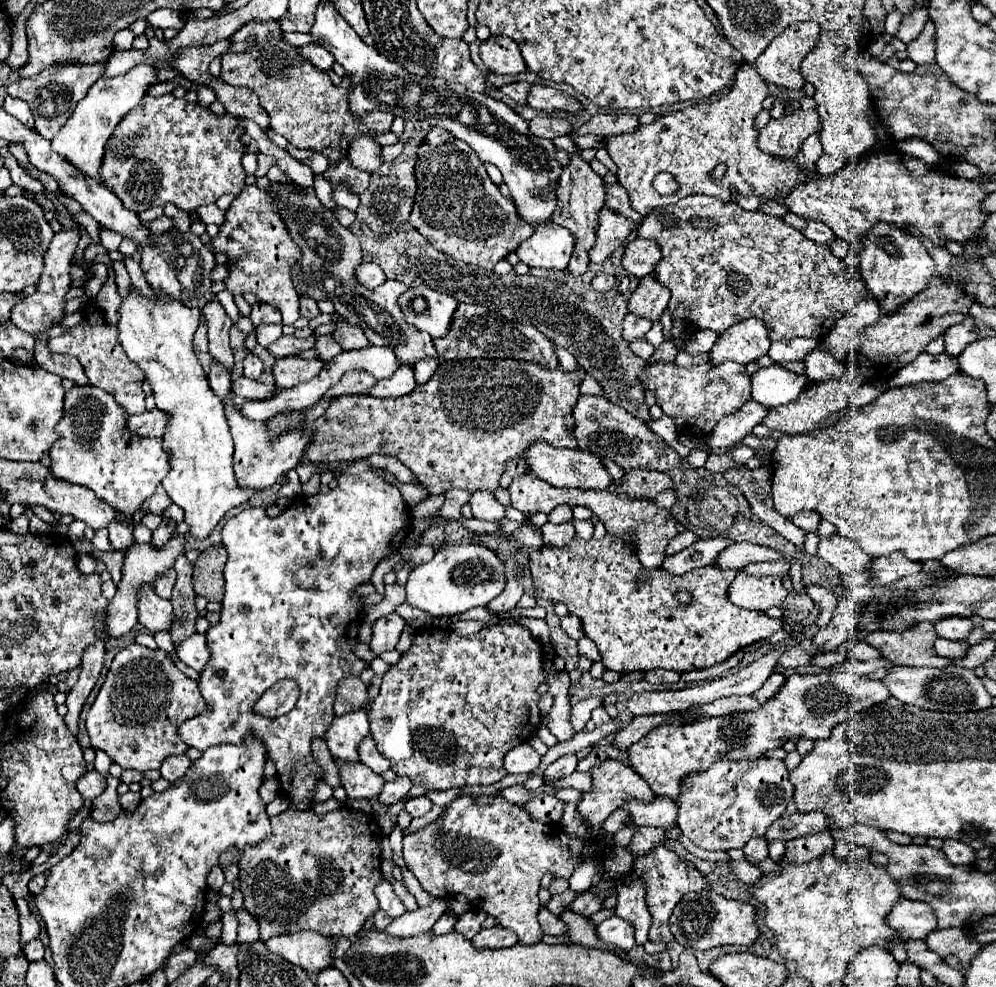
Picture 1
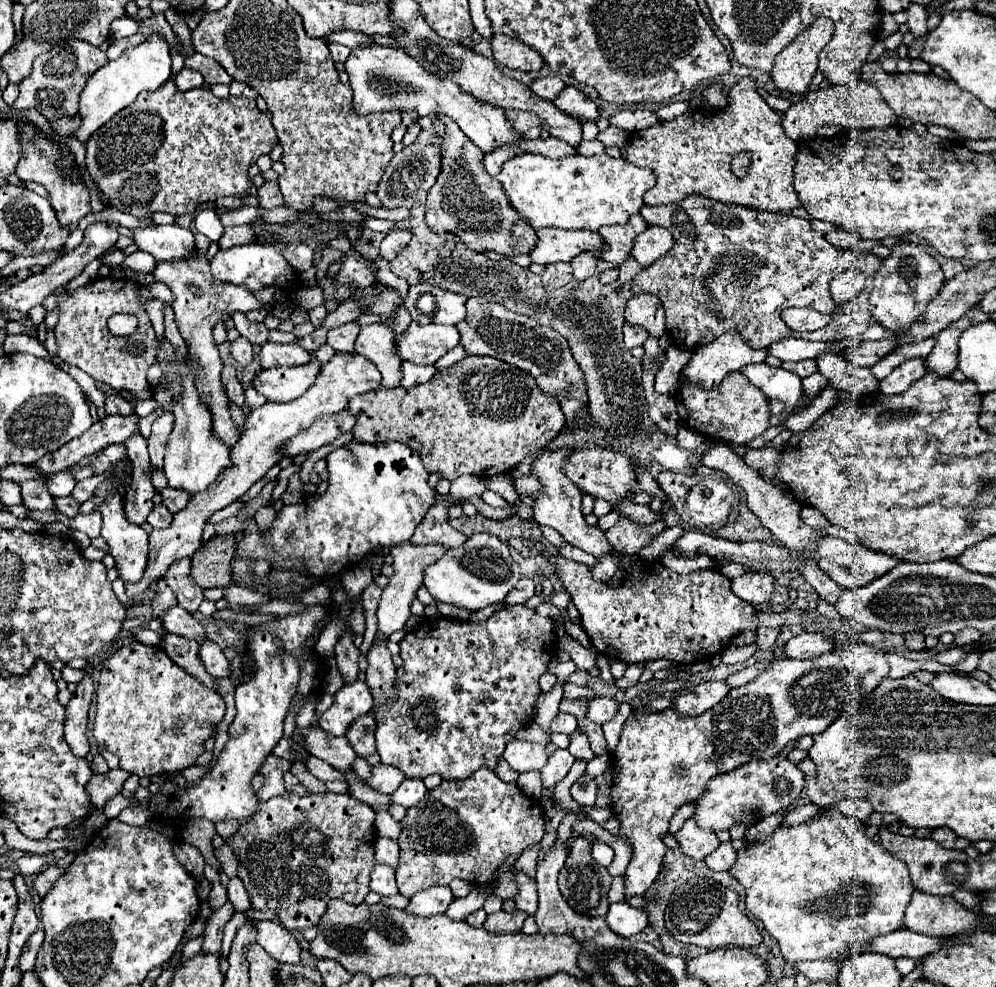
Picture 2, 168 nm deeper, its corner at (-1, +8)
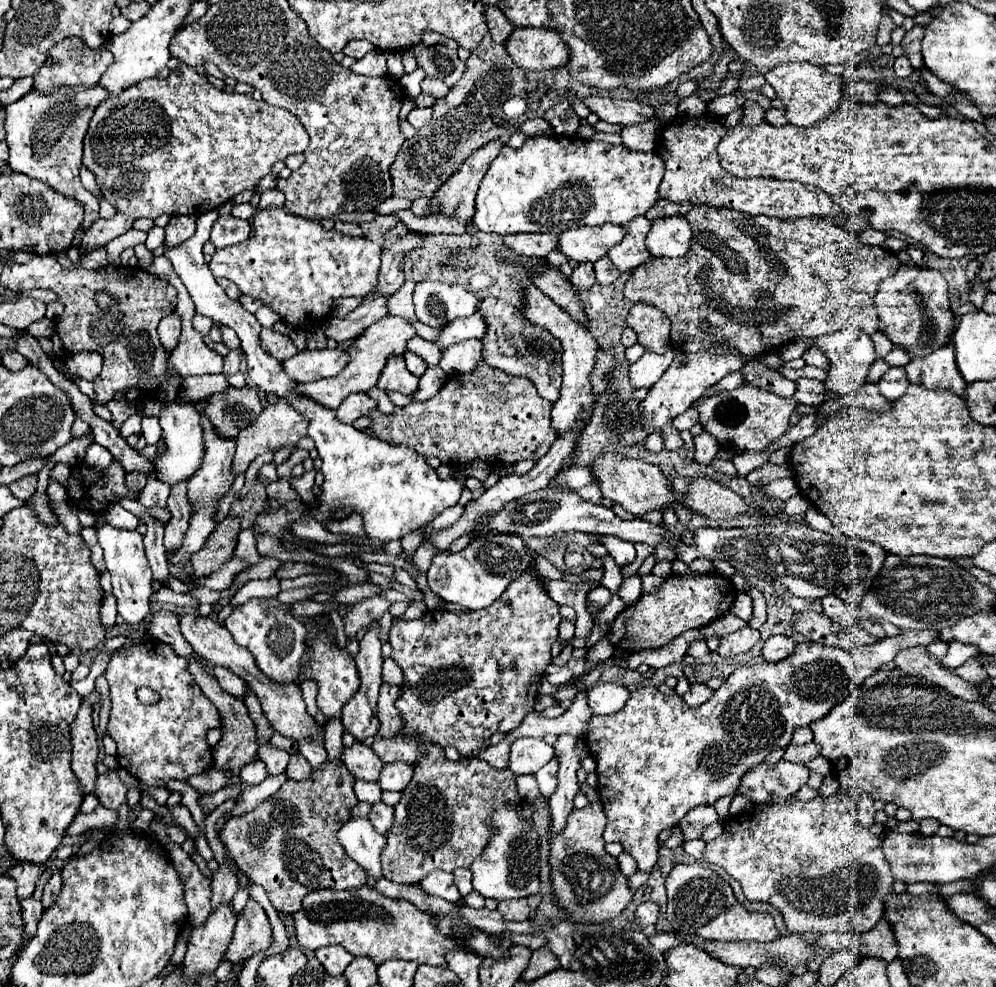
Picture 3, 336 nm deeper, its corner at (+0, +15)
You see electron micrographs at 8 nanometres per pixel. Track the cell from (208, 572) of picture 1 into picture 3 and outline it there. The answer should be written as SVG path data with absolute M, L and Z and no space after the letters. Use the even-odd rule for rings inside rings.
M226 516L208 536L204 548L192 554L194 576L202 578L220 570L232 558L238 542L238 534L240 534L240 520Z

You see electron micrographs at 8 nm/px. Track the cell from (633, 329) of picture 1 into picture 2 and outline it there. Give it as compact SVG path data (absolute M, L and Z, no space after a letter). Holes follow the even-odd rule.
M625 323L625 327L623 327L623 343L625 343L627 349L643 345L645 339L647 339L647 335L645 335L645 331L641 331L641 327Z

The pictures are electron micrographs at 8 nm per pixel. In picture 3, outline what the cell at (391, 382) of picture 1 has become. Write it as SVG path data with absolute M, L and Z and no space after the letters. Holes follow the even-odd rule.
M406 352L406 354L404 354L404 360L406 360L406 368L408 368L414 376L418 376L418 378L420 378L420 376L426 372L426 368L428 368L426 360L420 358L420 356L414 354L414 352Z

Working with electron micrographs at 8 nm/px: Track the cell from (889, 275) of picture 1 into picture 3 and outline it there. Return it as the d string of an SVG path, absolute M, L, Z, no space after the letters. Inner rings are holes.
M900 264L894 276L880 282L874 298L874 306L880 318L880 330L910 352L910 358L926 356L948 342L954 330L954 314L948 300L948 284L940 270L916 264Z

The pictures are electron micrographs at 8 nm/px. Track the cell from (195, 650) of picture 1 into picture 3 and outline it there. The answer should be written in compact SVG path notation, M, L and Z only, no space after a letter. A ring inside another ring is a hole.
M216 666L214 668L214 675L218 682L220 682L220 686L222 686L226 692L244 698L244 688L246 688L246 684L244 684L244 680L240 680L231 670L222 666Z

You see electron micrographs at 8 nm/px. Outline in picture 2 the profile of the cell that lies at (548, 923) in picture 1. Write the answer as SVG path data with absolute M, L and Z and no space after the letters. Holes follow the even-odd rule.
M513 869L513 875L515 875L517 887L519 887L519 893L513 897L513 903L517 905L517 909L521 909L529 915L535 915L535 911L537 911L537 883L535 883L535 879L519 869Z

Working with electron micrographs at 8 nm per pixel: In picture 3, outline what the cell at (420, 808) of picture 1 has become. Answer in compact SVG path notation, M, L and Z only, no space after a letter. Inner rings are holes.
M402 762L386 764L384 770L382 770L382 774L380 774L378 784L380 784L382 790L404 792L404 788L412 780L412 772L414 772L414 766L410 766L410 764L402 764Z

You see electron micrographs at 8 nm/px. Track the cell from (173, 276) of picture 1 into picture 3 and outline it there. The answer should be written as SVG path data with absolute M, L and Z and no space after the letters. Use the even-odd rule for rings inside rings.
M204 410L200 412L200 424L204 428L204 456L202 456L202 464L200 468L188 478L188 500L196 506L196 512L192 514L190 520L190 528L186 532L184 544L182 548L172 556L174 564L182 564L184 570L192 576L192 566L190 566L190 556L202 548L202 544L206 542L206 538L210 536L210 532L214 530L214 514L216 514L216 502L230 490L232 484L232 474L230 474L230 466L232 466L232 456L234 456L234 448L236 448L236 440L234 438L224 438L216 432L216 428L212 428L212 422L208 420L208 416L204 414Z

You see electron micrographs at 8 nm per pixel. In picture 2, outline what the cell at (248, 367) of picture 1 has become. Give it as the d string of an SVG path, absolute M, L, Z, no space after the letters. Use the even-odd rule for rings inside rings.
M239 337L237 341L231 343L231 357L241 365L251 365L251 361L253 361L251 351L253 351L253 345L245 337Z

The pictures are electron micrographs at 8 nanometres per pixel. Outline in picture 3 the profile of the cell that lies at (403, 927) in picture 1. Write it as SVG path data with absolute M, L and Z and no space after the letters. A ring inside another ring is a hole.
M434 870L430 872L424 880L422 880L422 890L426 894L434 894L434 896L440 896L448 902L458 902L462 896L458 892L458 888L454 886L454 880L452 880L452 874L448 872L442 872L442 870Z

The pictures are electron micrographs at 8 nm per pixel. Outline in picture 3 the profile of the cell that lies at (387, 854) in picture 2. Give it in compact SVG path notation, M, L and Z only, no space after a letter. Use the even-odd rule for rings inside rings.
M376 802L372 806L370 822L382 836L386 836L388 828L392 828L392 820L394 820L394 808L392 806L386 806L384 802Z

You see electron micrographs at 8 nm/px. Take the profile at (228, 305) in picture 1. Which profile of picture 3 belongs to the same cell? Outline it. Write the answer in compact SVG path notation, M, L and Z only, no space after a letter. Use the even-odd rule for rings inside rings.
M195 314L194 318L192 319L192 325L195 330L200 332L202 336L207 336L210 330L213 327L213 320L209 317L202 316L200 314Z

